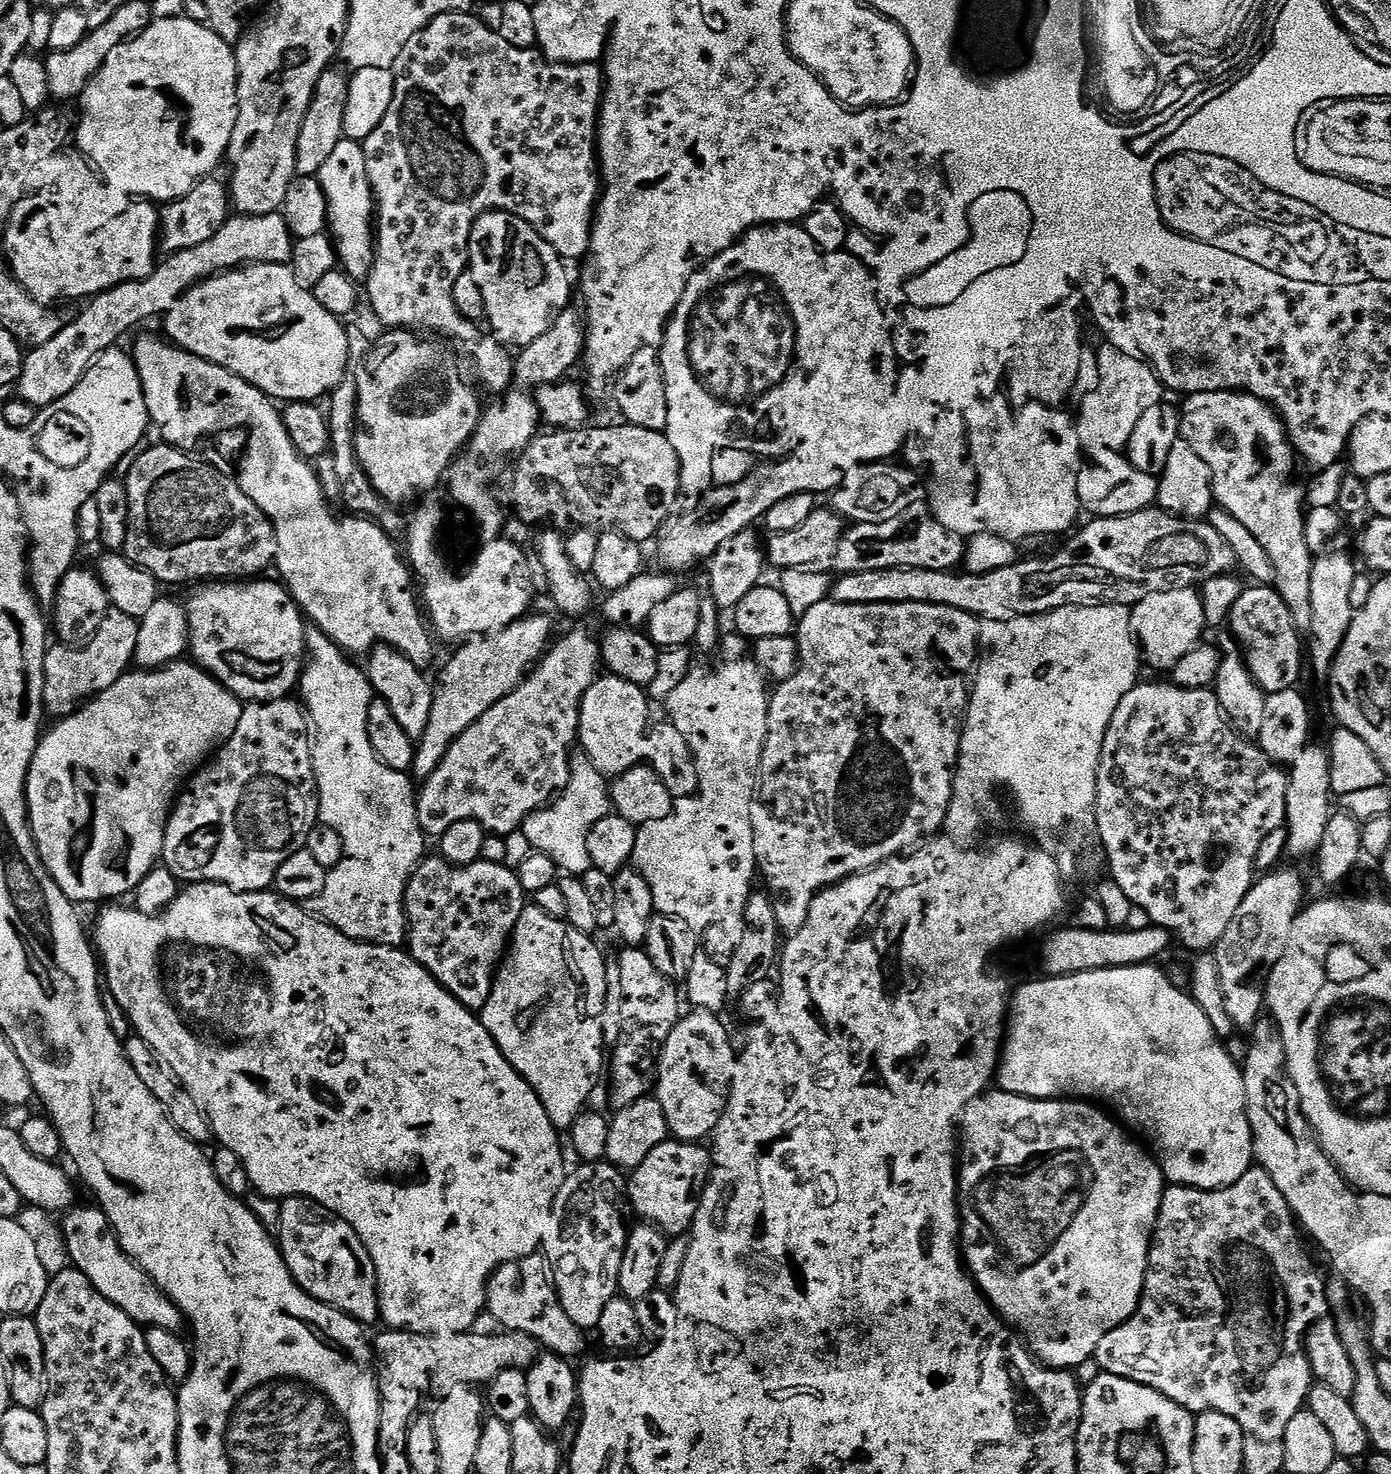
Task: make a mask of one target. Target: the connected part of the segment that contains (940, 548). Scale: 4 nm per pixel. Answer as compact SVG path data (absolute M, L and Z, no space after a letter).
M913 506L886 522L853 523L840 540L835 558L838 568L840 564L839 571L847 574L887 568L921 568L943 572L959 569L964 561L965 537L944 533L944 529L939 528L935 520L932 520L931 507L924 507Z

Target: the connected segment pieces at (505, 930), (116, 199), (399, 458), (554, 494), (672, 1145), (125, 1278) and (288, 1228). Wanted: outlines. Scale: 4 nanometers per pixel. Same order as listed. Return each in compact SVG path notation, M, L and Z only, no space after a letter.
M439 854L429 855L427 858L421 859L416 865L415 872L412 873L406 886L406 894L404 895L404 912L408 916L408 934L406 937L407 951L411 952L413 958L423 968L430 973L447 992L453 996L458 1002L462 1002L467 1008L479 1010L486 1006L486 1002L490 998L490 990L492 989L492 981L496 979L496 973L502 963L502 957L505 955L506 949L509 947L512 931L516 929L518 918L522 914L522 910L526 906L526 893L519 875L515 871L507 868L506 865L495 864L494 862L486 862L482 859L475 860L473 864L465 864L457 866L451 864L449 860L445 860Z
M80 162L77 168L72 168L69 172L64 172L57 178L56 184L49 183L46 188L40 192L28 196L24 201L18 204L13 211L12 217L8 222L8 228L2 235L4 247L2 252L8 259L8 266L12 269L13 275L21 286L33 297L39 297L40 288L44 291L43 299L48 302L50 300L80 300L99 296L102 292L108 292L111 288L117 288L119 284L125 284L131 280L145 280L147 276L152 275L157 267L156 248L158 252L158 237L160 236L160 212L157 205L153 201L143 198L133 198L127 196L125 192L119 192L117 188L109 186L87 163Z
M388 330L383 333L384 344L369 351L363 361L364 369L354 376L358 406L356 407L356 457L370 478L374 490L389 502L404 500L408 495L428 492L445 479L452 461L465 451L476 432L482 415L482 403L460 381L456 368L444 348L432 338L407 330Z
M627 422L619 423L613 428L586 429L581 426L537 434L514 464L513 510L528 524L544 524L540 526L551 526L556 530L575 526L577 529L620 532L637 542L645 542L651 536L653 539L676 505L676 496L680 493L680 459L664 432L646 430Z
M671 1138L662 1141L641 1162L631 1169L626 1180L626 1200L641 1221L659 1228L665 1236L675 1238L685 1235L692 1227L692 1219L700 1205L700 1196L712 1172L712 1154L703 1143L688 1144L685 1140Z
M98 1206L92 1208L73 1207L63 1213L62 1227L66 1246L69 1248L71 1267L78 1269L86 1278L90 1278L90 1286L102 1294L118 1310L122 1310L135 1324L145 1329L162 1328L171 1332L180 1332L185 1323L184 1315L161 1288L142 1270L136 1261L130 1259L123 1248L112 1223Z
M289 1196L280 1206L278 1247L284 1255L290 1274L306 1294L354 1317L365 1326L371 1326L372 1323L380 1320L380 1299L376 1289L374 1262L356 1231L341 1216L335 1216L330 1210L326 1210L326 1206L307 1200L304 1196Z

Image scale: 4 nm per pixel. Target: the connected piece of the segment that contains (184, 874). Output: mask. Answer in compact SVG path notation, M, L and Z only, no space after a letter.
M285 698L245 703L244 713L232 737L224 741L219 751L187 781L186 787L179 793L168 818L168 828L164 832L162 853L163 863L176 875L177 881L188 884L224 884L234 892L263 892L275 885L278 866L282 866L282 862L286 862L286 858L290 858L290 854L307 849L310 830L315 828L318 823L320 798L316 794L316 775L312 769L310 721L303 707L295 699L293 700Z

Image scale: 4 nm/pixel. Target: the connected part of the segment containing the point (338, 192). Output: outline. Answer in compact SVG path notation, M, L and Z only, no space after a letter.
M343 138L323 163L318 179L328 203L328 228L334 237L338 264L357 282L367 281L376 257L374 217L376 198L366 174L364 149L357 141Z

